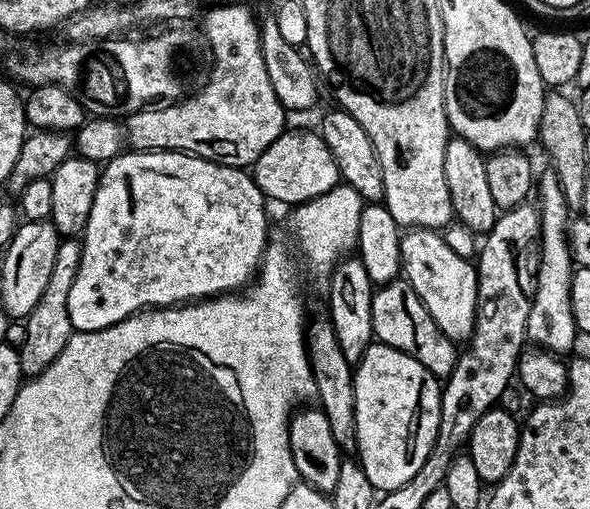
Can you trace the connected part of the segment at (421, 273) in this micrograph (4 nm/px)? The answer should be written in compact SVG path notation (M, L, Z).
M413 228L401 234L401 269L405 281L415 288L427 312L431 312L431 320L453 343L468 343L477 315L476 265L454 252L438 231Z

